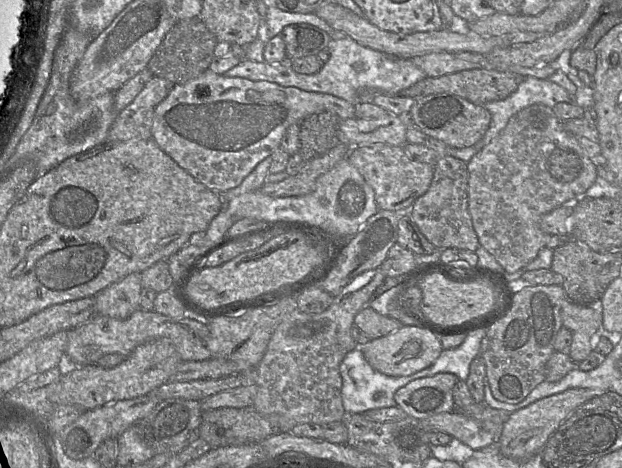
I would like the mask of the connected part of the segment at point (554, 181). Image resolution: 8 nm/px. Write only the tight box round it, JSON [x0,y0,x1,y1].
[468,104,598,273]

